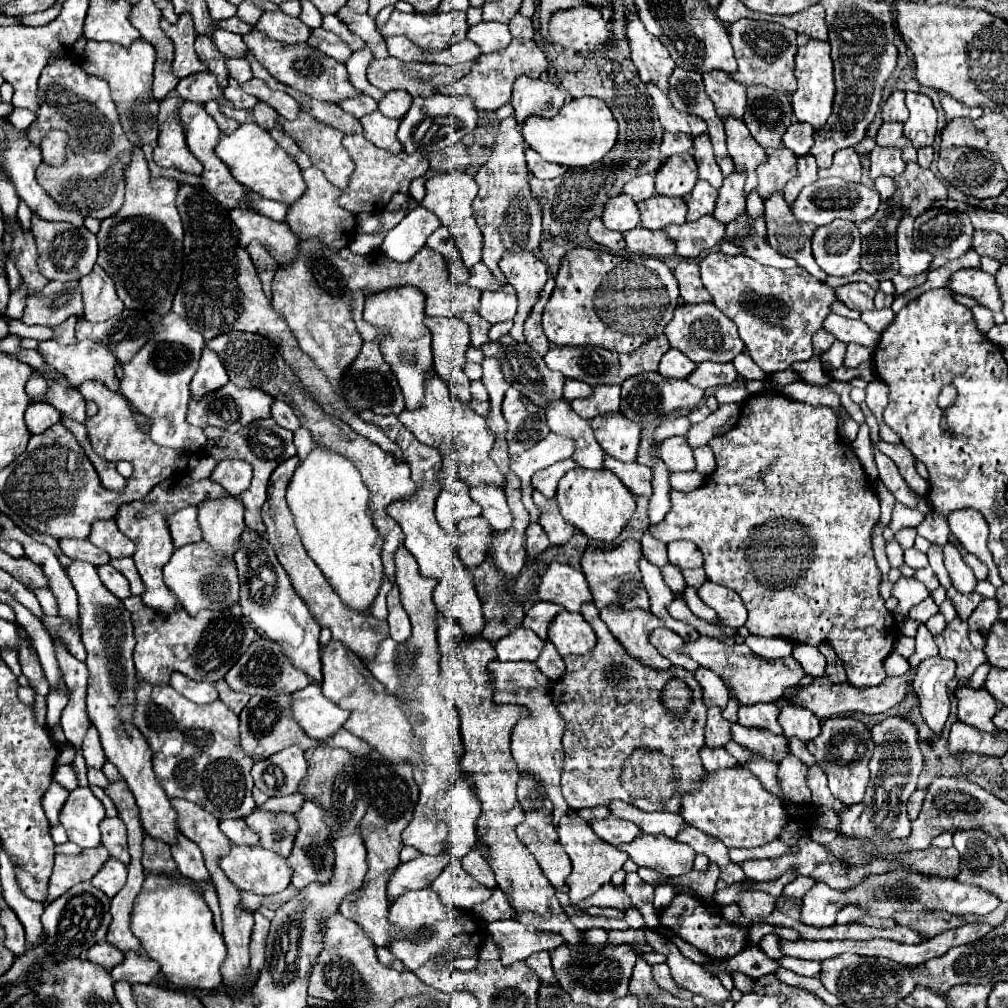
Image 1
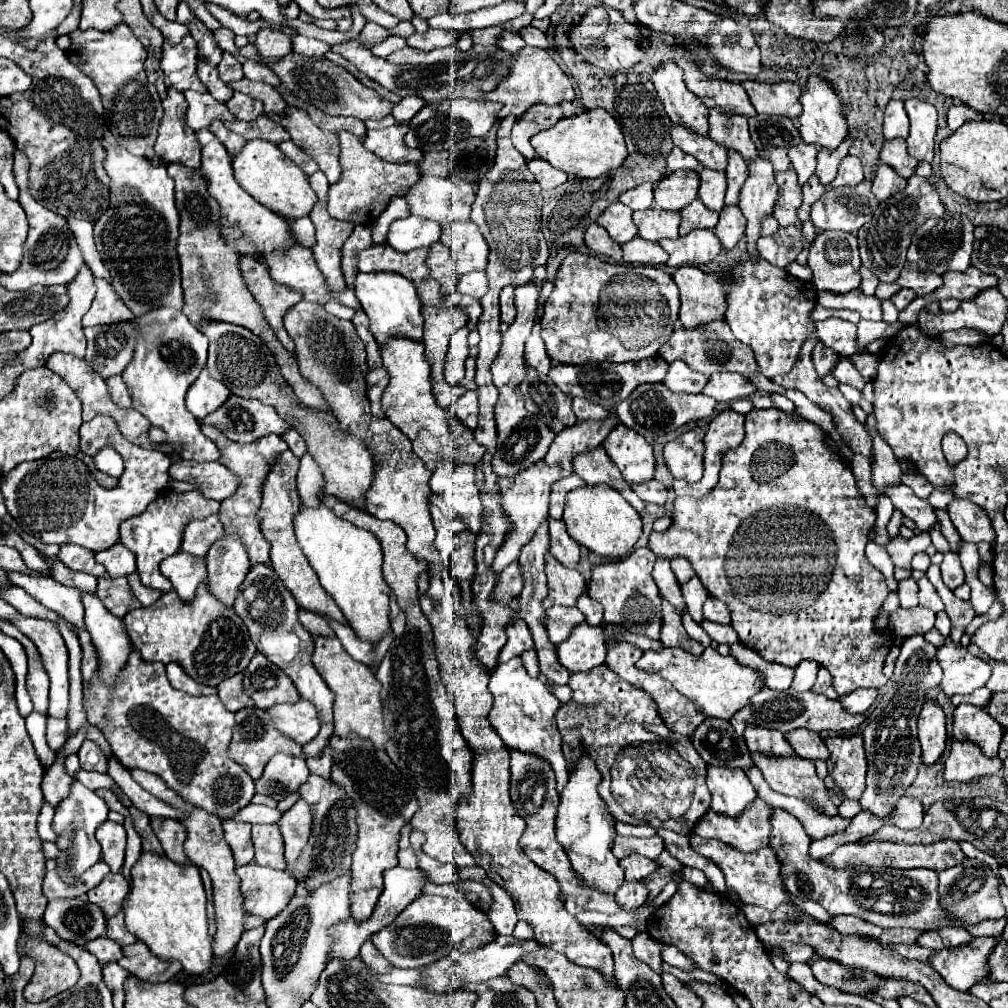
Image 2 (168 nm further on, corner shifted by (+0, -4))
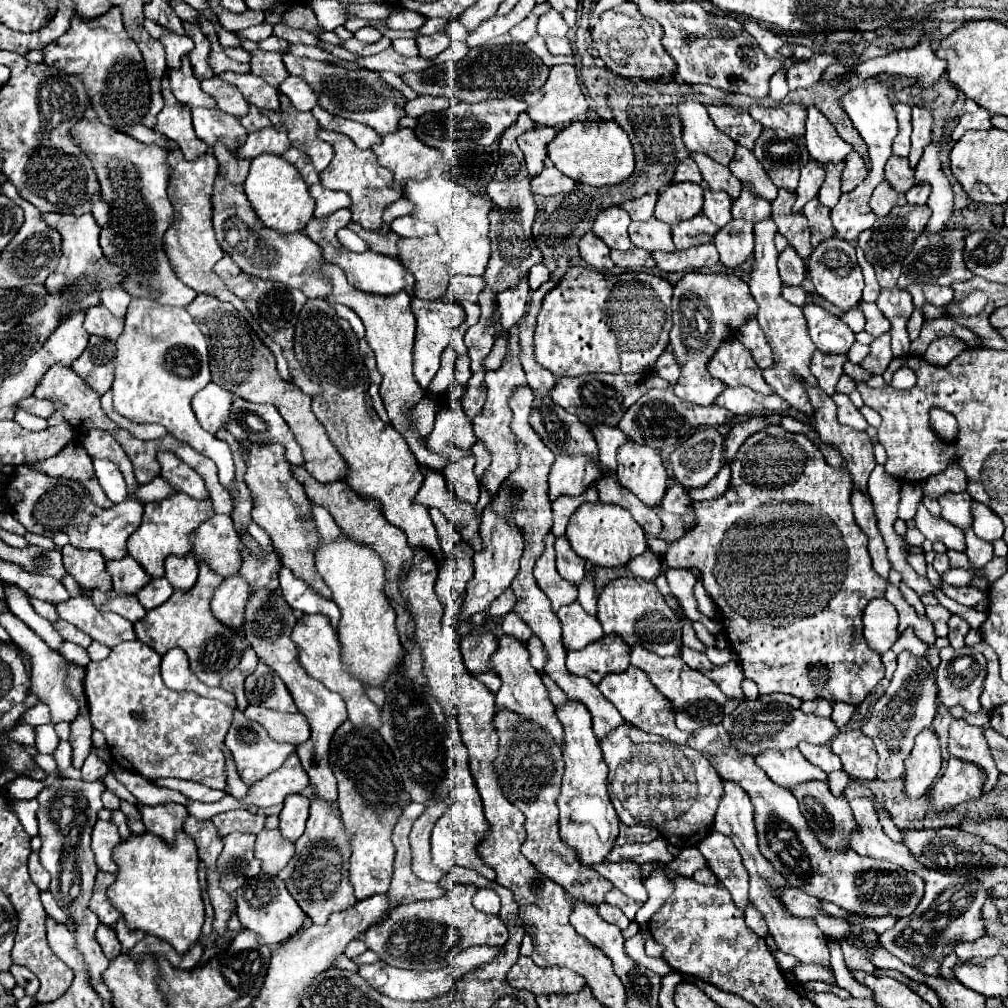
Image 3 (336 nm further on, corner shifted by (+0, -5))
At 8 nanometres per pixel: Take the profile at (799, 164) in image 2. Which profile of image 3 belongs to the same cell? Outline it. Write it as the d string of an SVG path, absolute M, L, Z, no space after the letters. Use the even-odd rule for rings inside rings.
M813 159L801 169L801 179L799 179L799 187L797 187L797 201L795 201L795 211L801 211L803 205L813 199L821 187L825 179L825 169L821 165L817 165Z

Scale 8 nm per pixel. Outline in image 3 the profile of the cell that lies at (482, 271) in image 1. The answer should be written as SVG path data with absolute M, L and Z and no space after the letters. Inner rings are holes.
M453 275L451 285L447 289L447 295L455 301L473 301L477 303L477 295L483 291L485 279L473 277L473 275Z

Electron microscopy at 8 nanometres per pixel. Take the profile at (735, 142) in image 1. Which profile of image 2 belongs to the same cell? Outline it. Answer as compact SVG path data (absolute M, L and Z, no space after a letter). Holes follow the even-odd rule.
M755 158L749 164L749 178L741 190L739 208L747 218L747 252L751 258L759 258L757 240L761 238L761 222L773 214L773 206L779 196L779 186L773 176L773 168L767 160Z

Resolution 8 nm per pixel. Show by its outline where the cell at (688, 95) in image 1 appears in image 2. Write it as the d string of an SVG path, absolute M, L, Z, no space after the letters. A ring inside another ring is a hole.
M729 150L729 166L727 166L727 196L725 196L725 204L739 204L739 192L741 192L741 186L745 184L745 178L749 176L749 170L747 170L747 164L745 160Z

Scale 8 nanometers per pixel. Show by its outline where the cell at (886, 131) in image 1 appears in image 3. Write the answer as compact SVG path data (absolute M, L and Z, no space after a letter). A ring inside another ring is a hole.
M891 155L885 165L885 179L899 193L905 193L913 185L913 169L909 167L905 157Z

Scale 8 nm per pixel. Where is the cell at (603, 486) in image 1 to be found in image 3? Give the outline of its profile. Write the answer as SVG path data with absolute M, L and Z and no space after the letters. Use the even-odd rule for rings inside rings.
M583 503L569 519L567 525L567 539L573 547L573 551L591 561L593 565L601 567L619 567L631 561L633 557L645 553L647 547L647 537L643 527L633 521L629 511L625 511L619 505L609 505L609 503Z

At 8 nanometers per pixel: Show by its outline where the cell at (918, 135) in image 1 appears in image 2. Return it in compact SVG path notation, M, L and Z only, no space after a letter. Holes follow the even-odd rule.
M911 98L905 100L905 110L911 120L911 134L907 138L907 152L919 162L931 162L935 150L937 132L937 110L933 104Z

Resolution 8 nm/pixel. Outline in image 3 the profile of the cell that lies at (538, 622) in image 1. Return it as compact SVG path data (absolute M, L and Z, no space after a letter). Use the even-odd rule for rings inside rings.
M577 601L561 607L557 617L563 623L563 645L567 651L581 649L603 637L603 629L601 623L597 623L597 617L587 615Z

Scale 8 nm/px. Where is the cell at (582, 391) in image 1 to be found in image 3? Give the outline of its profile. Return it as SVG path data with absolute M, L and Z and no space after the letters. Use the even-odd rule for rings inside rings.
M595 423L591 433L595 435L595 441L599 445L599 461L603 463L605 469L617 469L617 447L625 443L627 435L617 427L617 425L605 425L605 423Z

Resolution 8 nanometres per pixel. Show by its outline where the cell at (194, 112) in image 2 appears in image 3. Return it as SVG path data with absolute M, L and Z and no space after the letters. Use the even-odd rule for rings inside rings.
M193 107L191 115L193 115L193 127L197 137L205 141L209 147L213 147L217 139L223 139L227 147L237 149L237 143L241 143L241 139L245 139L247 135L245 127L239 125L237 117L223 113L221 109Z

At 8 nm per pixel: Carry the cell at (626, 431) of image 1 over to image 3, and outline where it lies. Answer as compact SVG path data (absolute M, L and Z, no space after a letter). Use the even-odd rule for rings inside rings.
M627 439L617 451L617 477L645 505L657 507L667 487L667 471L659 453Z

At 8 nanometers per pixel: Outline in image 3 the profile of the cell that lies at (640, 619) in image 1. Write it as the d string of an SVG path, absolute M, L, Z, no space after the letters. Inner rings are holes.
M629 665L625 671L621 673L609 673L605 675L605 679L599 683L599 691L605 695L605 699L609 699L619 713L623 715L623 719L627 723L633 723L635 727L647 731L647 733L655 733L661 735L677 745L685 745L687 739L691 737L689 731L681 731L675 725L675 709L673 703L669 703L669 699L657 691L657 687L645 677L645 671Z

